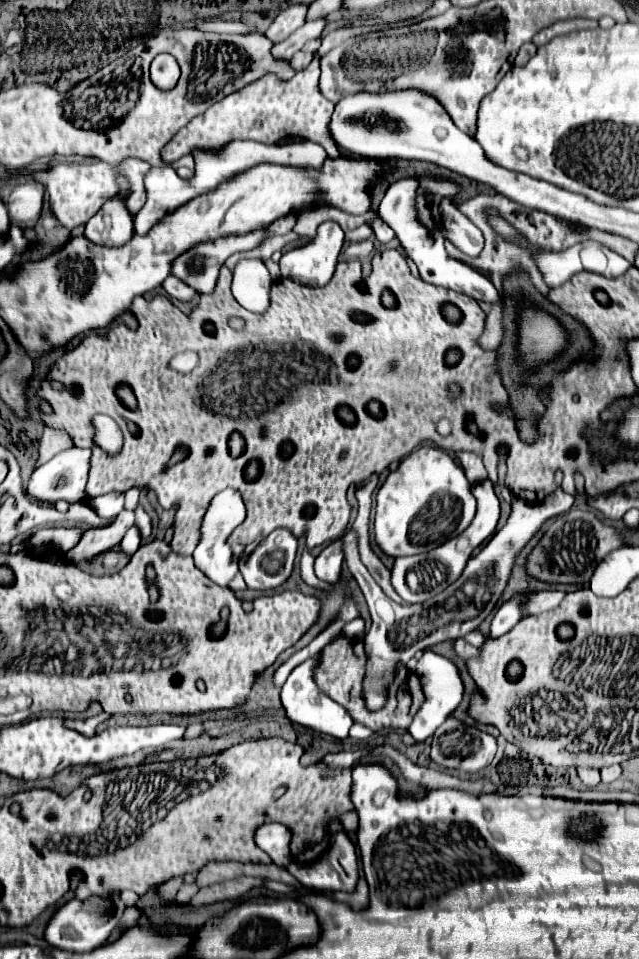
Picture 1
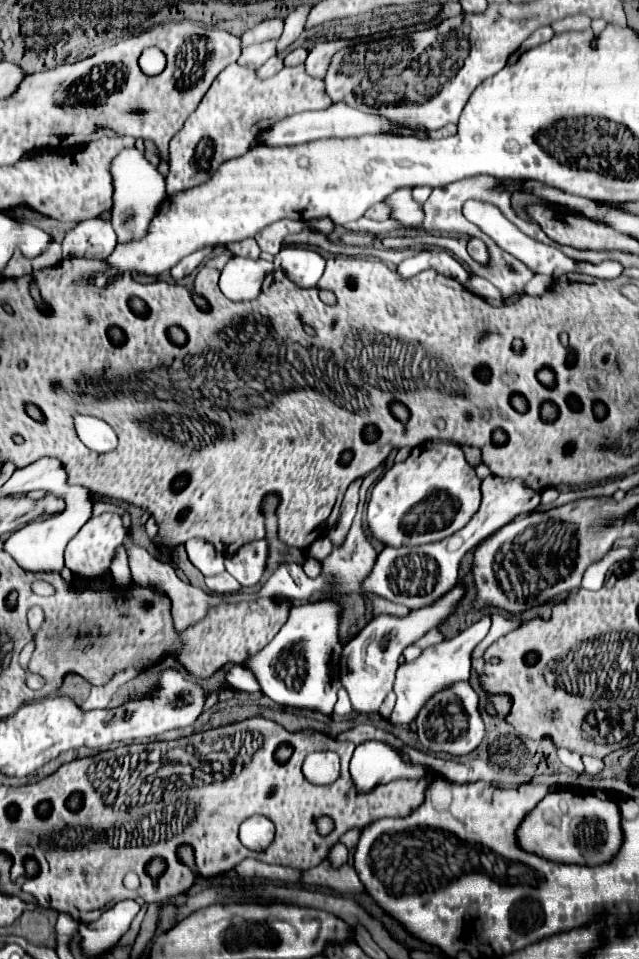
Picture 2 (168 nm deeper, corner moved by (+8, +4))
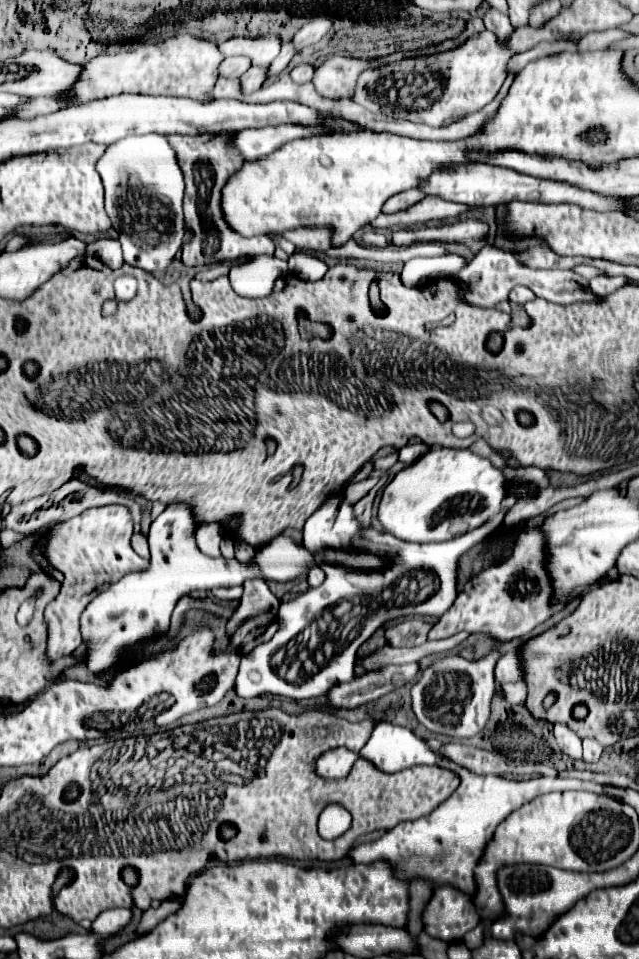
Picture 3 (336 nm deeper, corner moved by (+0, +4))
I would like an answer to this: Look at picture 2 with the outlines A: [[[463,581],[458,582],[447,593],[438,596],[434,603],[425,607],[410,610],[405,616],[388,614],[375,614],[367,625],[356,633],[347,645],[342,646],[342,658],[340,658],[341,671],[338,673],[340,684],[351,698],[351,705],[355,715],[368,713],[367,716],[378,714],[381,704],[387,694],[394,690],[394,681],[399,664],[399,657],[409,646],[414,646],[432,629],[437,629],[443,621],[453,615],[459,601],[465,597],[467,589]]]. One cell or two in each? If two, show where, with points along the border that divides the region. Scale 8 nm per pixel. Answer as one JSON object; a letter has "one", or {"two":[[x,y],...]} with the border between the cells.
{"A":"one"}

